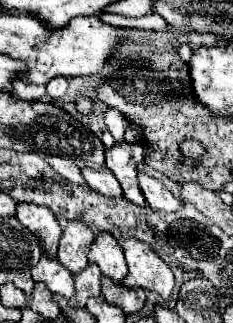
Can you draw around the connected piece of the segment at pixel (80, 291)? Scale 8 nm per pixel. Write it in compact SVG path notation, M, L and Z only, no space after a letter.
M87 265L75 275L75 295L69 299L71 307L85 307L89 297L99 297L101 293L101 271L95 265Z

